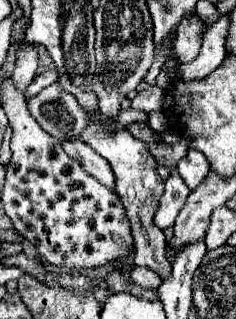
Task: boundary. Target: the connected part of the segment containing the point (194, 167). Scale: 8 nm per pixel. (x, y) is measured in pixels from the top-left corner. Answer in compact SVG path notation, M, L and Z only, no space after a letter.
M190 149L186 153L186 157L182 157L176 165L176 171L178 175L182 177L182 181L190 187L190 189L196 189L202 179L206 177L206 173L210 171L210 163L208 159L204 157L204 153L200 153L198 149Z

